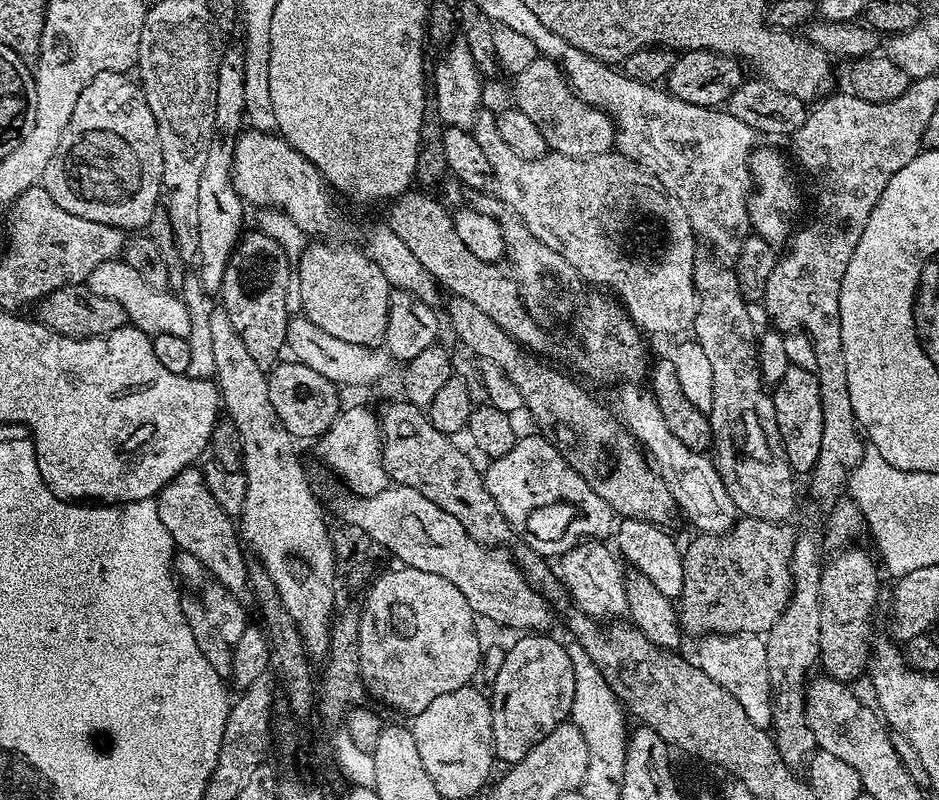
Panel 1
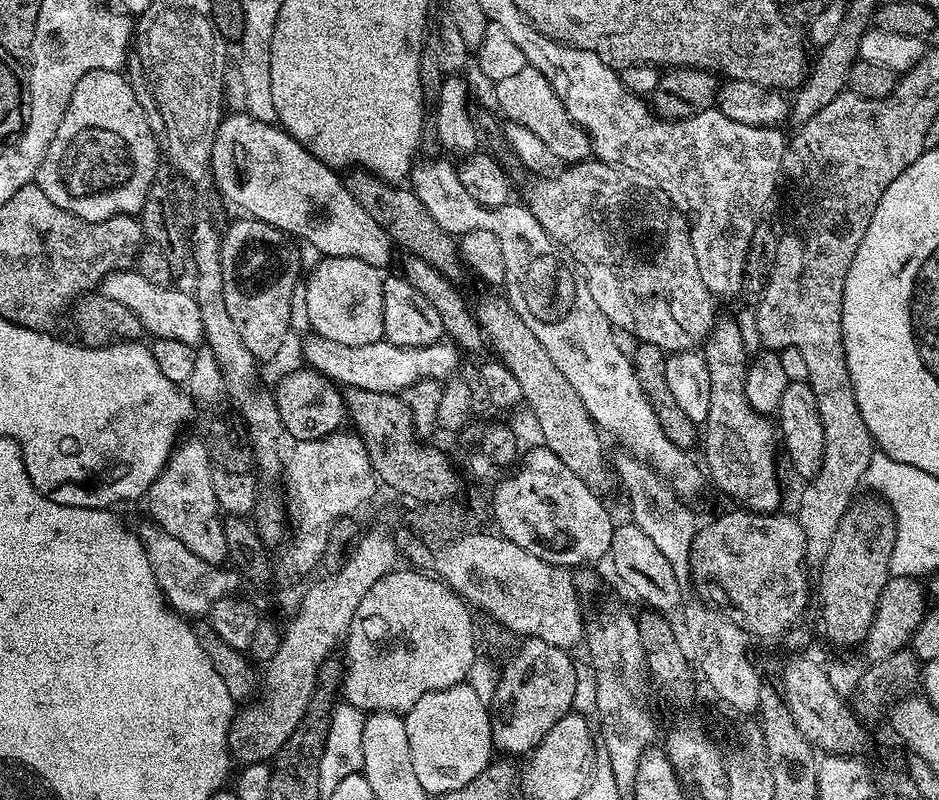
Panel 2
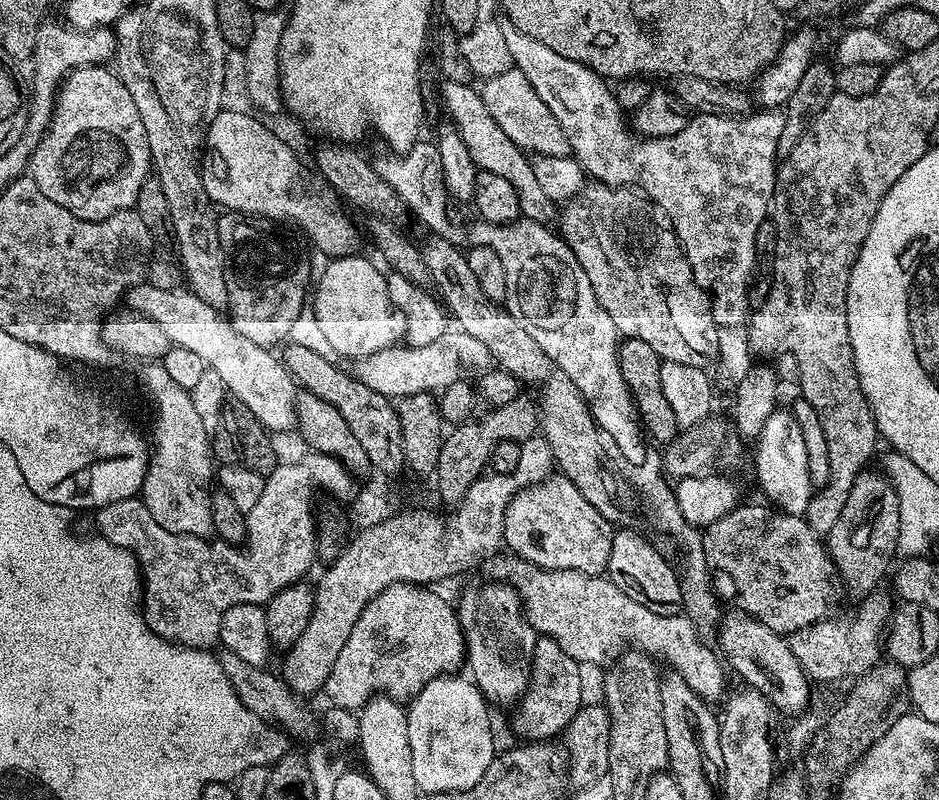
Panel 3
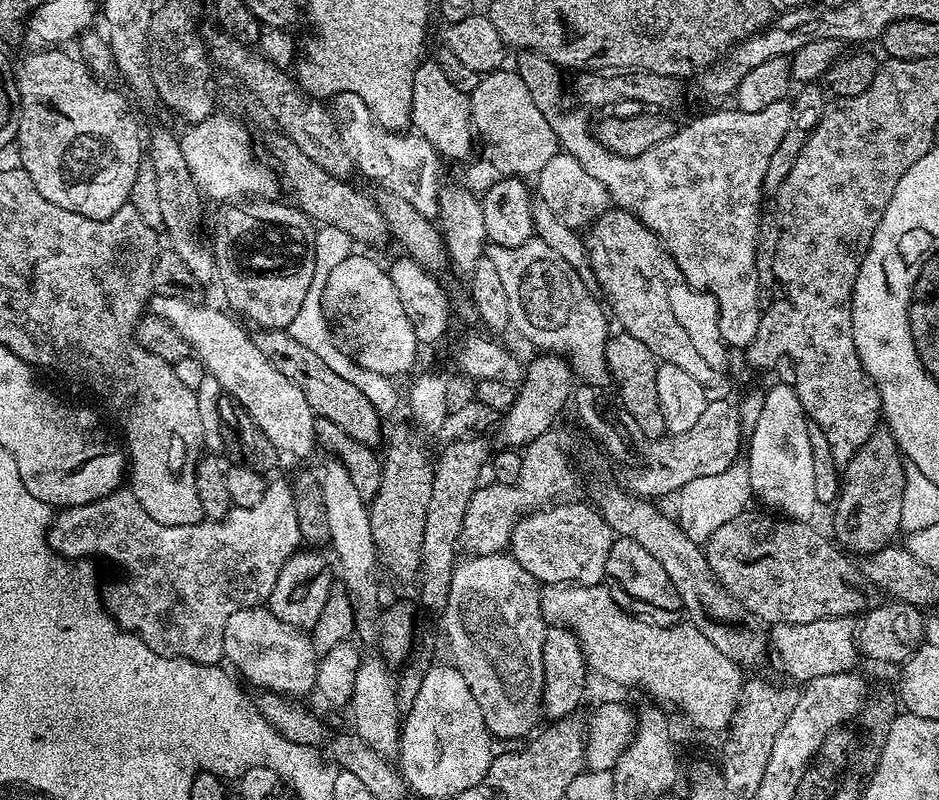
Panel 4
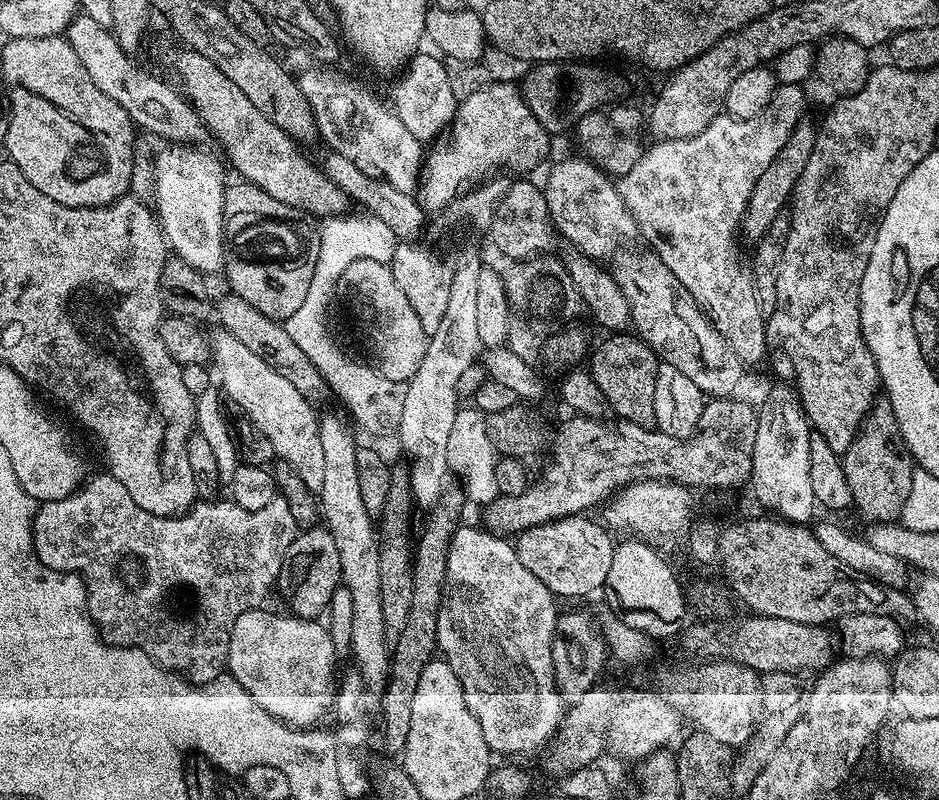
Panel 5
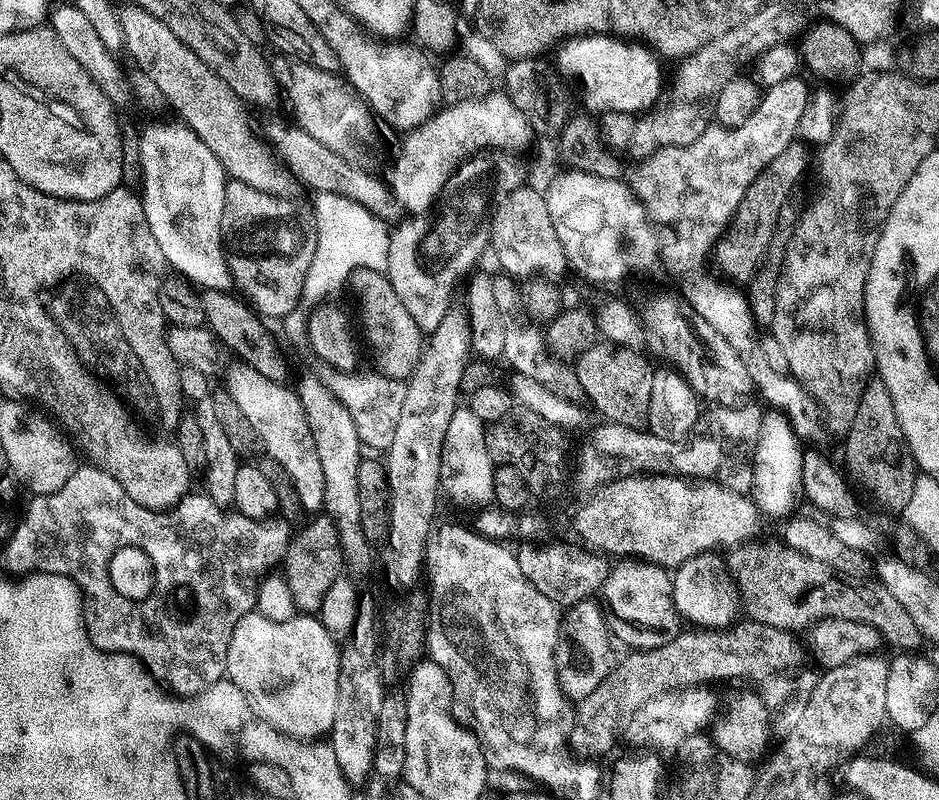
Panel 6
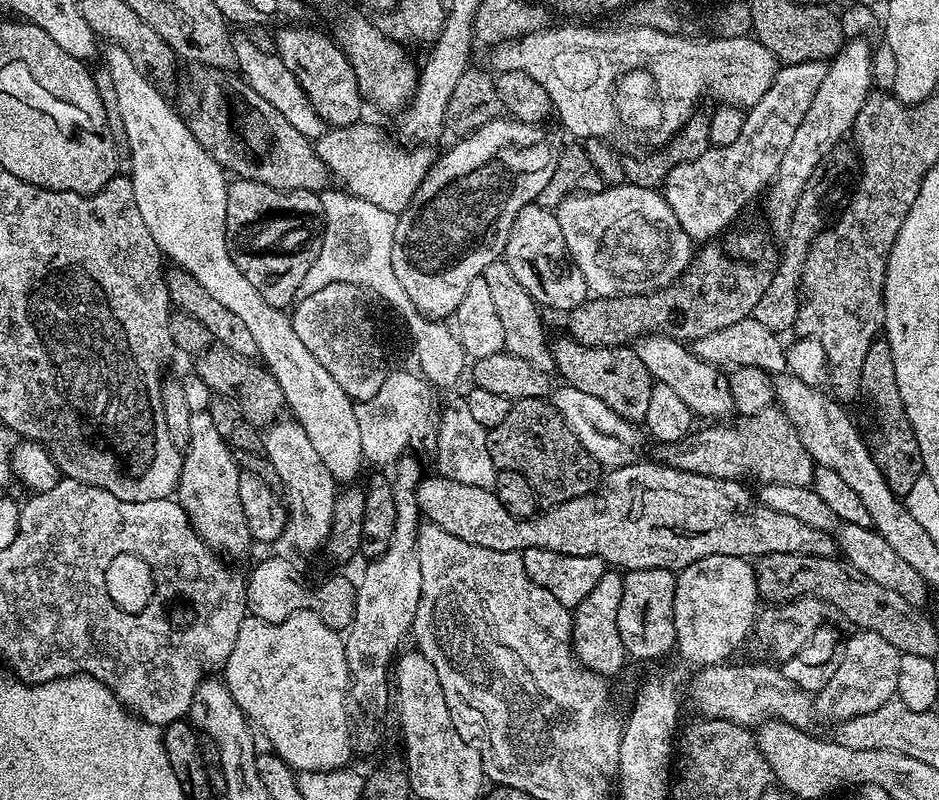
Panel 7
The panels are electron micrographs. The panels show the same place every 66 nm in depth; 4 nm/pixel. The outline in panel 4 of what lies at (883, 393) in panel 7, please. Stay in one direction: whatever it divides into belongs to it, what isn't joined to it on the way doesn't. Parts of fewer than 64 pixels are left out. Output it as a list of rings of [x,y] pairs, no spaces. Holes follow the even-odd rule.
[[[884,426],[877,427],[862,450],[854,454],[852,461],[843,469],[840,497],[836,499],[836,513],[832,516],[832,528],[836,531],[834,540],[841,549],[849,553],[871,554],[889,547],[895,541],[892,539],[901,535],[905,463],[898,442]]]

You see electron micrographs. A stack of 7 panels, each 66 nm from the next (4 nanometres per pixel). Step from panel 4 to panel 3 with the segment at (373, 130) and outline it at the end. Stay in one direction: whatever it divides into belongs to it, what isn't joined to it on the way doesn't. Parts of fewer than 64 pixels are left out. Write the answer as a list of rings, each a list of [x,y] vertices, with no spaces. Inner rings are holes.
[[[417,142],[409,152],[403,154],[387,154],[388,156],[375,157],[372,160],[372,169],[398,194],[409,213],[413,212],[429,233],[437,236],[449,235],[448,231],[448,204],[450,197],[444,175],[440,169],[442,154],[438,154],[435,143]]]

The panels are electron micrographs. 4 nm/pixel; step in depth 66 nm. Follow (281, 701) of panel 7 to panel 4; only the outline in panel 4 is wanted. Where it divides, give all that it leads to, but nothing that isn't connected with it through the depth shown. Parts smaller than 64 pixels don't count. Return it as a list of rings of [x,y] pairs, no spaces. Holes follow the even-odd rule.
[[[267,606],[243,608],[230,614],[224,631],[224,660],[260,690],[304,698],[316,687],[318,653],[311,635],[294,626],[286,626],[286,622],[274,618]]]

